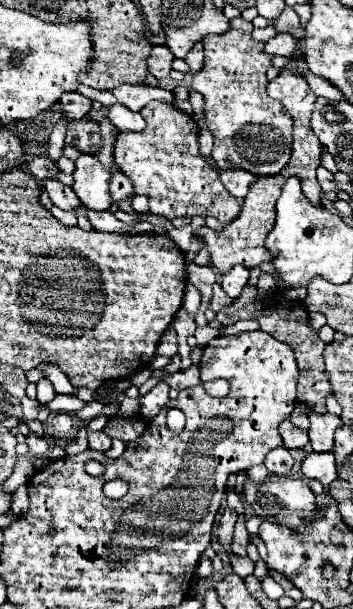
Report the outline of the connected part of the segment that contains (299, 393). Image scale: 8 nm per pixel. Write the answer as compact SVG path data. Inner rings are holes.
M260 268L250 270L250 280L248 280L248 286L242 292L242 296L232 300L230 306L226 306L222 312L218 312L216 320L222 326L230 326L238 320L256 320L260 324L260 330L268 332L270 336L274 336L280 342L286 342L294 350L296 364L298 364L298 370L300 370L294 402L304 404L306 410L310 410L310 412L326 414L326 396L332 394L332 386L328 382L328 374L324 370L324 356L322 356L326 344L318 338L318 332L314 332L308 326L308 308L304 306L302 300L282 300L282 296L278 296L278 294L274 294L276 296L276 300L274 300L272 294L270 296L258 294L256 284L258 284L260 274L262 274Z

